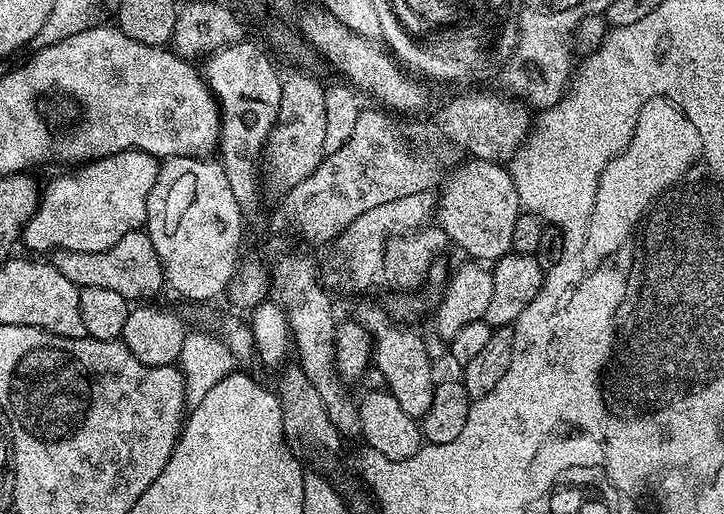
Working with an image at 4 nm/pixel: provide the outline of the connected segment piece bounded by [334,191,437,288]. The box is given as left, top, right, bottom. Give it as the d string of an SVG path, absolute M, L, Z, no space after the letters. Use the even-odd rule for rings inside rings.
M431 191L410 194L406 198L398 198L394 202L386 202L382 206L374 206L374 210L366 210L364 214L358 214L344 231L336 237L334 248L337 248L336 256L340 259L340 268L346 272L350 279L360 288L368 288L384 271L384 251L390 237L397 230L419 230L433 219L436 210L437 197Z

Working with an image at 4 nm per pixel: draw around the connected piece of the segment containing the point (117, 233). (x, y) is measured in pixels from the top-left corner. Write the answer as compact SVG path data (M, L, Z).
M130 148L126 152L115 152L112 156L102 156L91 162L85 163L83 166L77 167L75 170L68 170L65 176L60 176L57 180L52 180L43 189L40 204L36 208L36 213L24 223L24 231L22 233L22 244L29 248L32 254L51 254L57 250L62 252L105 252L114 246L114 242L118 242L122 238L126 238L126 234L141 231L148 223L148 195L154 186L154 182L160 173L161 161L157 157L140 152L136 148Z

